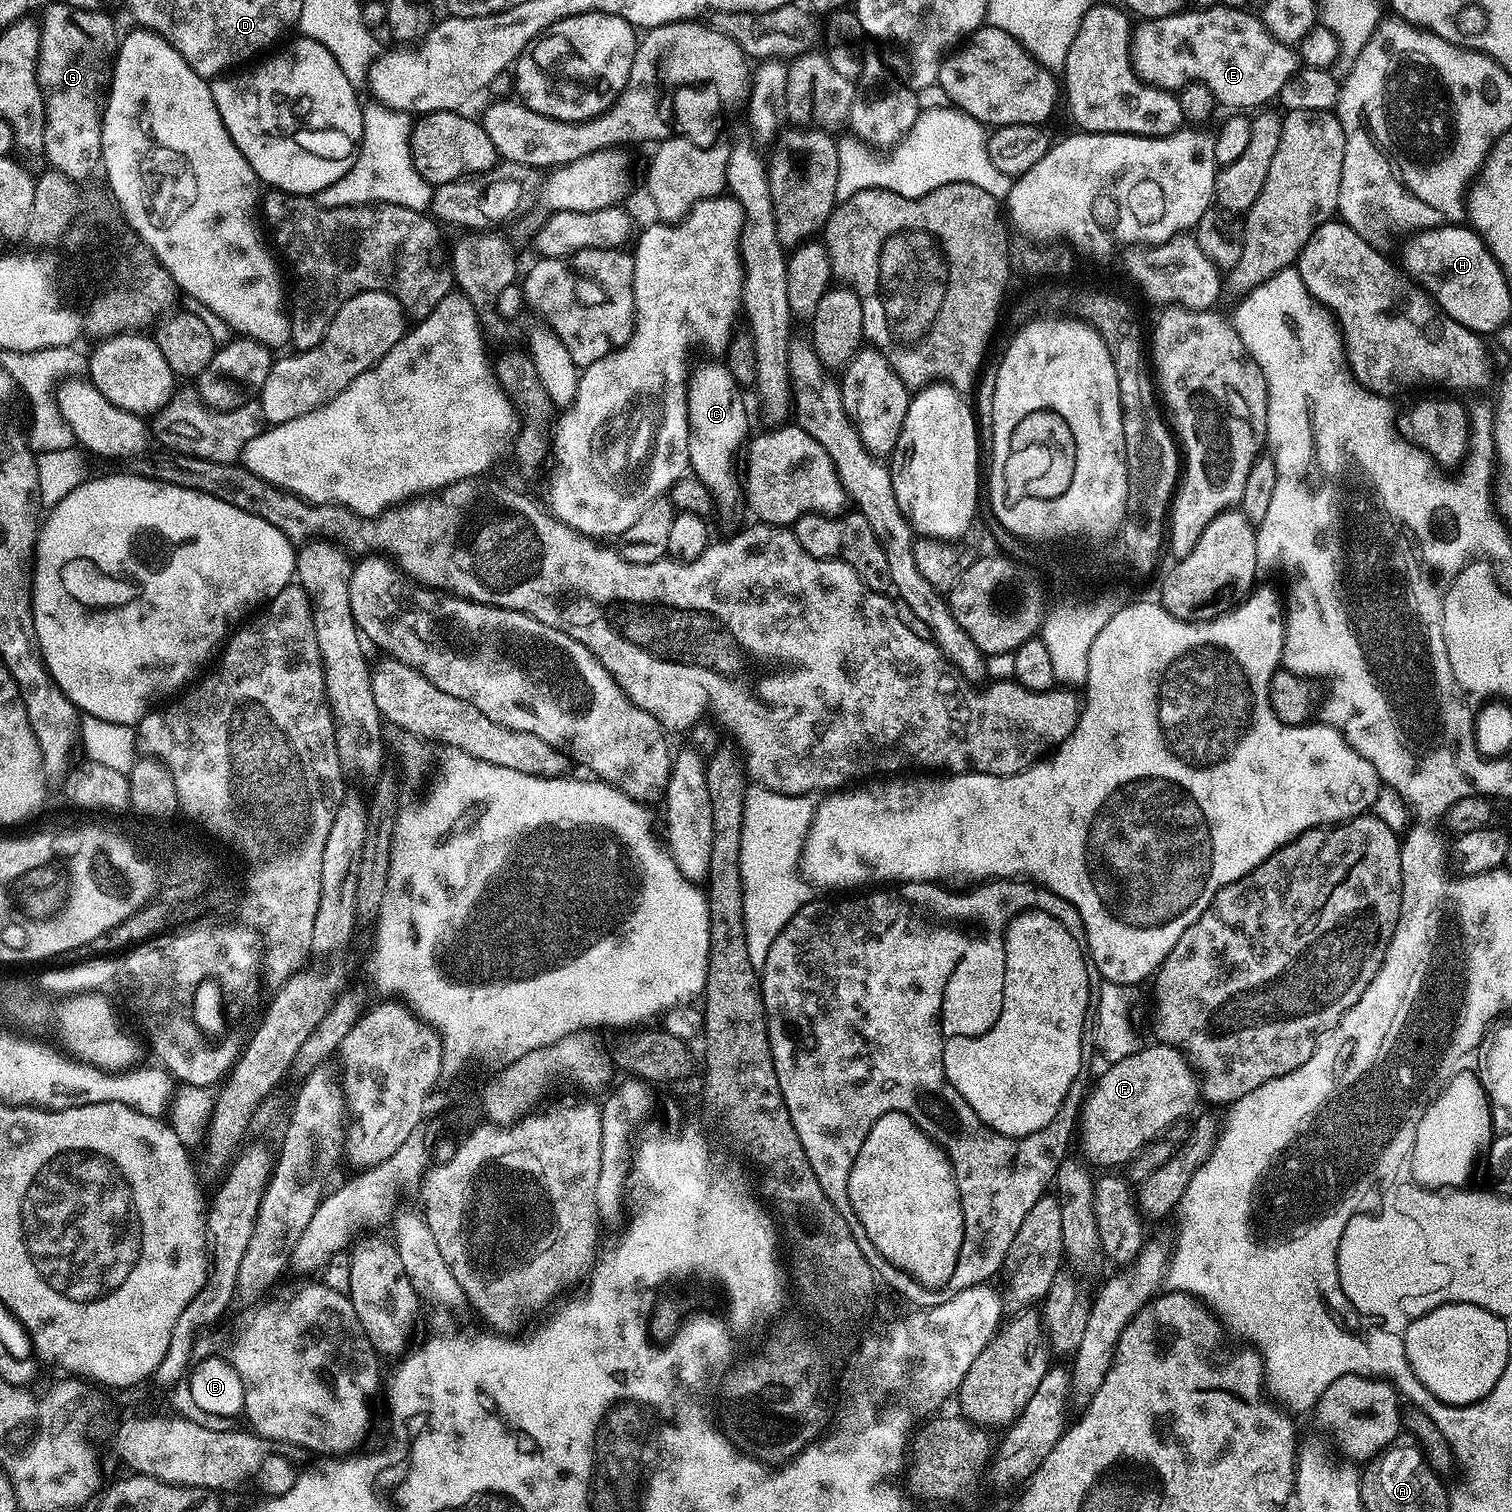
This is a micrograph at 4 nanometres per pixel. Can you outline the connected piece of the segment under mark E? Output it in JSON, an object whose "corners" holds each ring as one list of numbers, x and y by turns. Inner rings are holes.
{"corners":[[1216,2,1213,8,1206,8,1202,12,1187,12,1181,10,1174,16,1163,16,1157,20,1144,20,1143,23,1135,29,1133,33,1132,43,1132,66,1135,68,1140,79,1147,84,1153,84,1156,88,1166,88,1169,90,1178,90,1182,86,1186,86,1191,80,1201,80,1206,86,1210,86,1210,90,1216,96,1217,101,1221,105,1232,108,1228,110,1248,110,1244,108,1259,109,1267,100,1275,101,1280,95,1280,91,1286,85,1286,82,1297,75,1296,64,1298,65,1298,52,1293,45,1278,42,1278,38,1274,38,1274,34,1270,34,1270,30,1266,30,1263,19,1259,15,1253,14,1251,11,1242,8,1227,8,1222,2]]}

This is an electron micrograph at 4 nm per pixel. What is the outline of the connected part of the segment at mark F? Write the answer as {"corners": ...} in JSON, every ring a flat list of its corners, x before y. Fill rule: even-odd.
{"corners":[[1152,1042,1152,1045,1141,1047,1128,1058,1116,1063,1109,1063,1100,1077,1095,1077,1090,1091,1084,1099,1083,1109,1078,1119,1078,1138,1084,1142,1083,1155,1093,1165,1105,1164,1105,1169,1112,1170,1115,1164,1127,1165,1140,1153,1147,1144,1151,1144,1172,1124,1185,1119,1188,1111,1202,1096,1202,1084,1198,1079,1198,1072,1192,1066,1187,1056,1168,1044]]}

